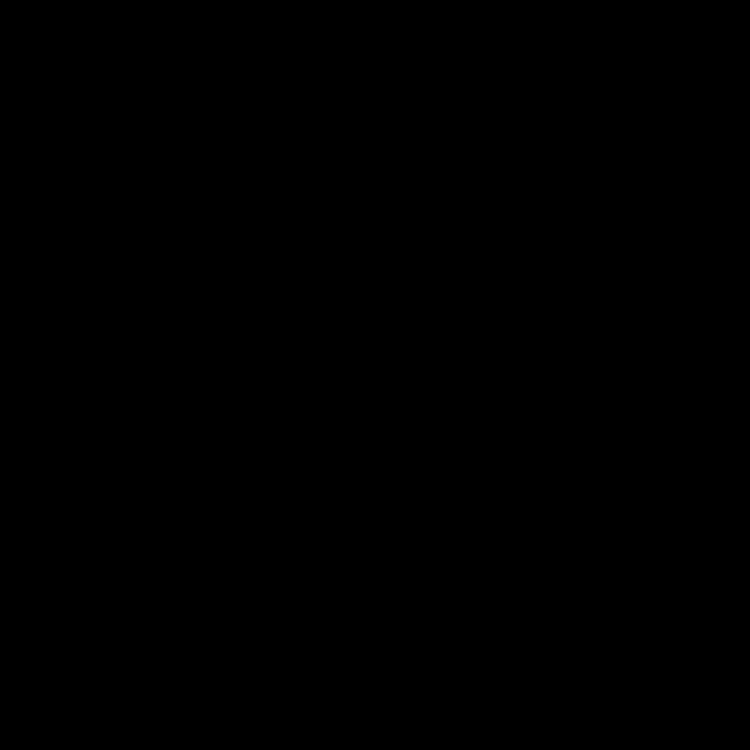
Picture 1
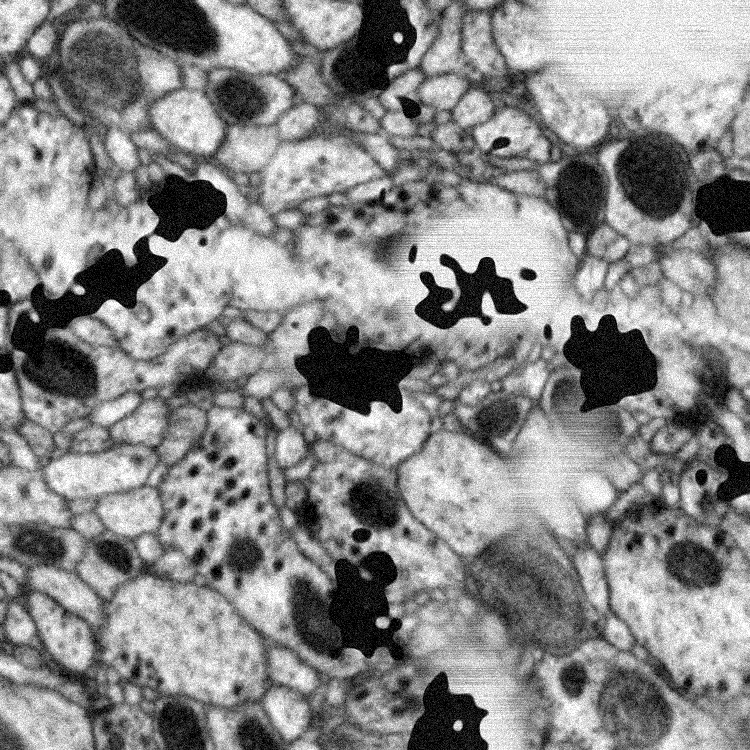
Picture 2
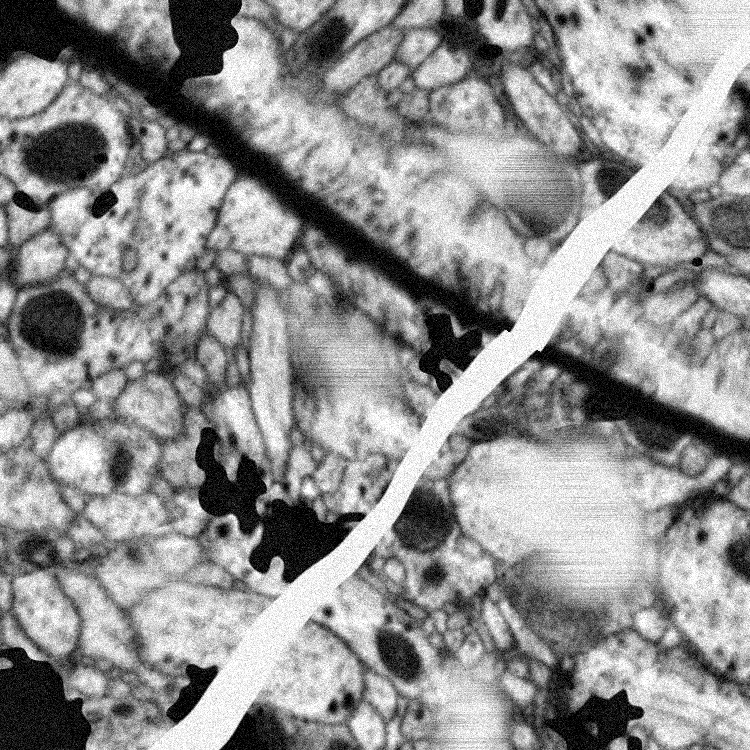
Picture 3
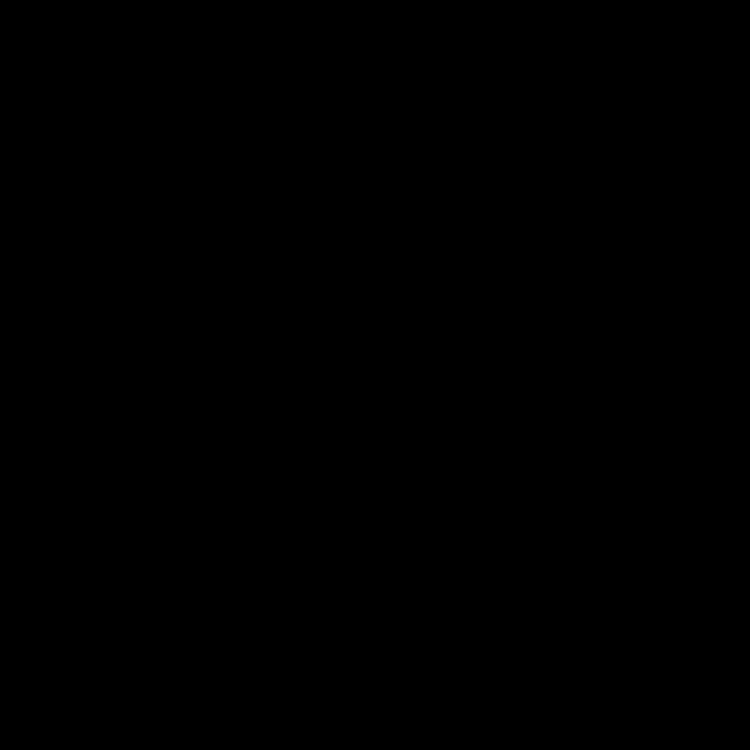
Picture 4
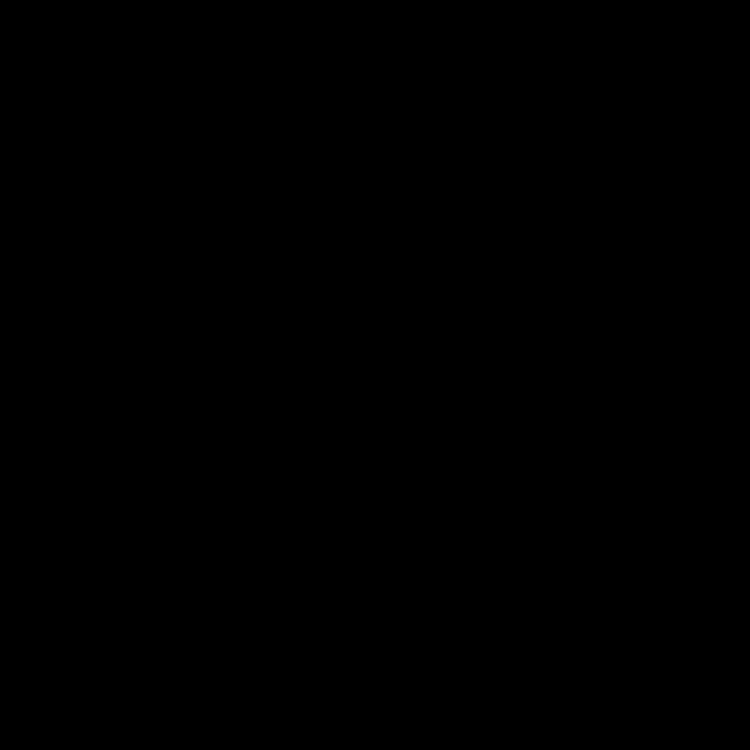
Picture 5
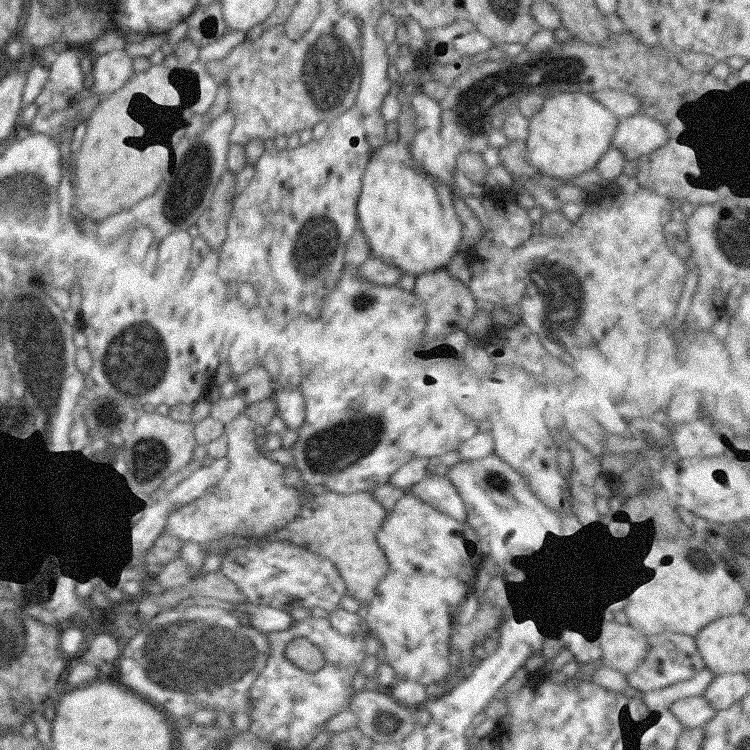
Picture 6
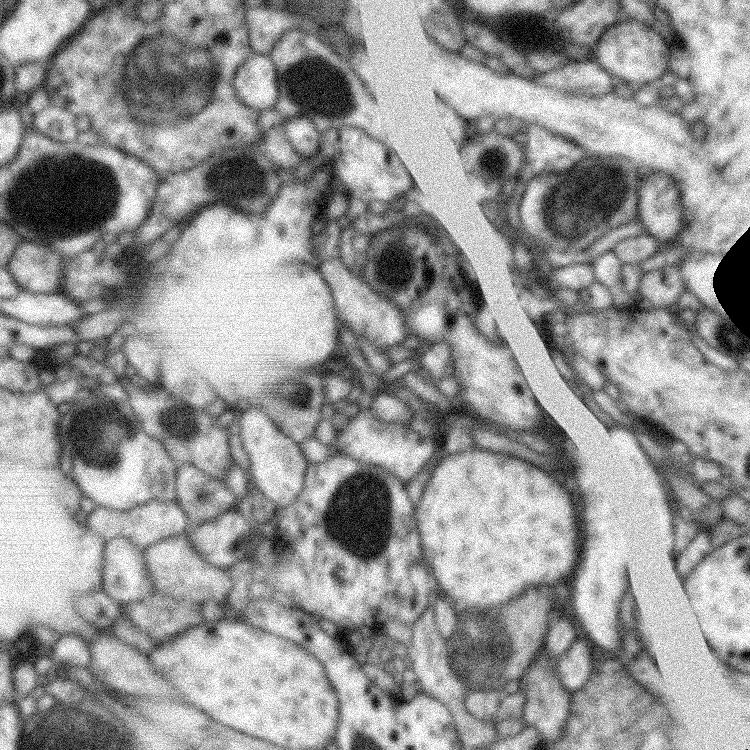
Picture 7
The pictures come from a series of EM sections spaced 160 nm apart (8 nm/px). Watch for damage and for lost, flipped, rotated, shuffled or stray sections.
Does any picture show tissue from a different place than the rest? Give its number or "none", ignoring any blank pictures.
6

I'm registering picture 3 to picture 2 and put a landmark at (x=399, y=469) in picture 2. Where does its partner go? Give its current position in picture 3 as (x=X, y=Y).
(x=436, y=485)

